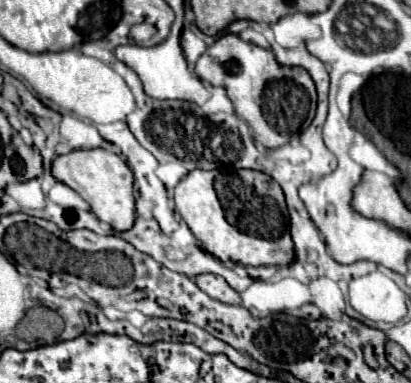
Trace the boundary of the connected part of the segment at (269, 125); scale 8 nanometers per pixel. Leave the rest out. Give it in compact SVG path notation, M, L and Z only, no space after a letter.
M225 34L211 44L197 60L195 72L201 80L227 90L235 114L249 122L255 132L255 140L265 148L289 144L315 118L317 92L309 72L299 66L281 66L273 58L271 48L255 46L235 34Z

